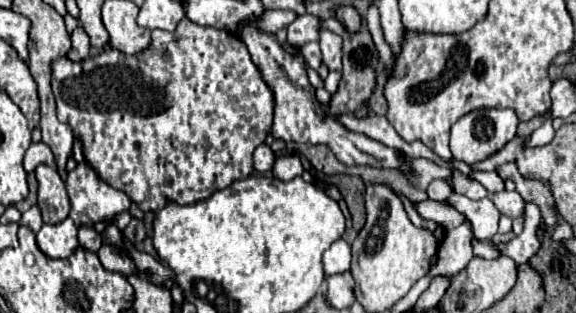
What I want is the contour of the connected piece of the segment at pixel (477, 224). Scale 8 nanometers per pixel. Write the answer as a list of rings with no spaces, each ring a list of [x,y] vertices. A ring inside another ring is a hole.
[[[452,193],[452,195],[448,197],[448,203],[450,203],[452,207],[456,207],[458,211],[462,211],[462,213],[470,219],[472,229],[474,229],[474,235],[476,235],[480,241],[488,241],[488,239],[492,239],[492,237],[498,233],[500,211],[494,207],[494,203],[490,201],[490,197],[472,201],[472,199],[464,197],[464,195]]]

